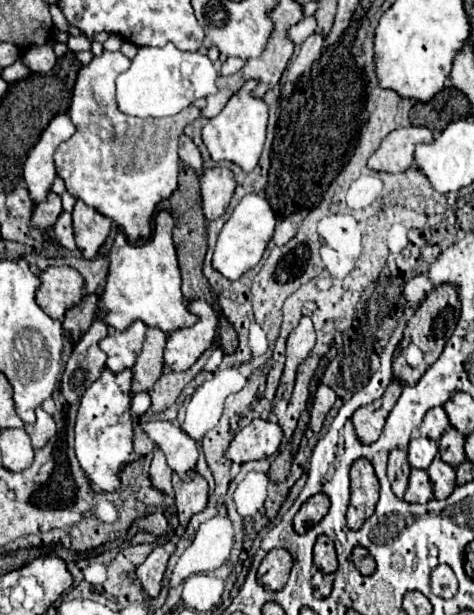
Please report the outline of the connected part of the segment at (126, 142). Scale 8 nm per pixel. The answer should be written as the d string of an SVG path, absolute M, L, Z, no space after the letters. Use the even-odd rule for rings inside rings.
M104 50L102 56L92 58L92 62L78 72L68 110L76 132L70 140L58 146L54 166L56 174L64 180L66 190L76 200L96 208L124 228L126 238L134 244L150 238L150 218L156 204L168 198L178 186L181 169L179 137L184 126L200 116L200 110L188 106L180 114L162 122L156 118L132 118L122 114L116 106L114 82L118 74L128 70L128 66L130 60L122 52Z

